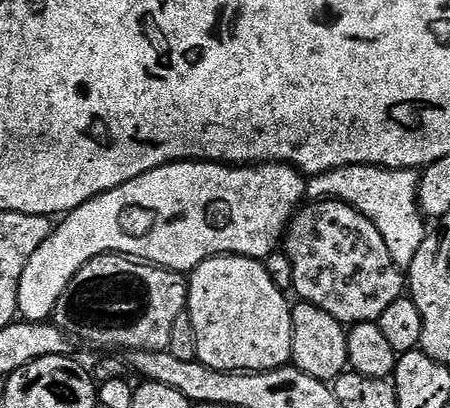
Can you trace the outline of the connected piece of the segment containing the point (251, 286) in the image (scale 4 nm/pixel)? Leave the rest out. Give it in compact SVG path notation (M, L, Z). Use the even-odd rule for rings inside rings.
M209 256L190 273L186 311L197 333L199 361L213 370L268 372L292 363L292 305L269 278L264 261L248 256Z

